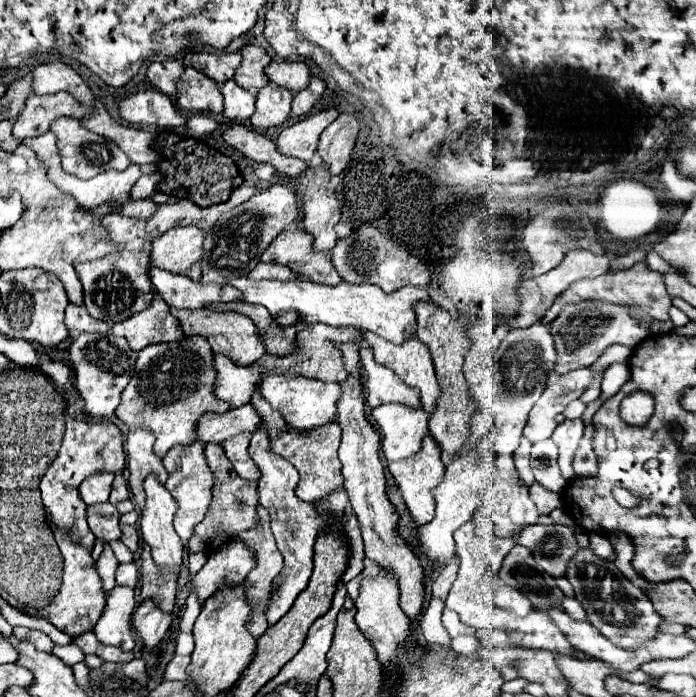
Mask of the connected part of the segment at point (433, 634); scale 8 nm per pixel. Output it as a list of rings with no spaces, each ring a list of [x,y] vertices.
[[[432,598],[428,608],[424,610],[424,614],[420,616],[420,626],[422,626],[422,632],[428,640],[428,644],[448,648],[452,638],[450,638],[450,634],[446,632],[444,624],[440,620],[442,610],[444,610],[444,600],[442,598]]]

